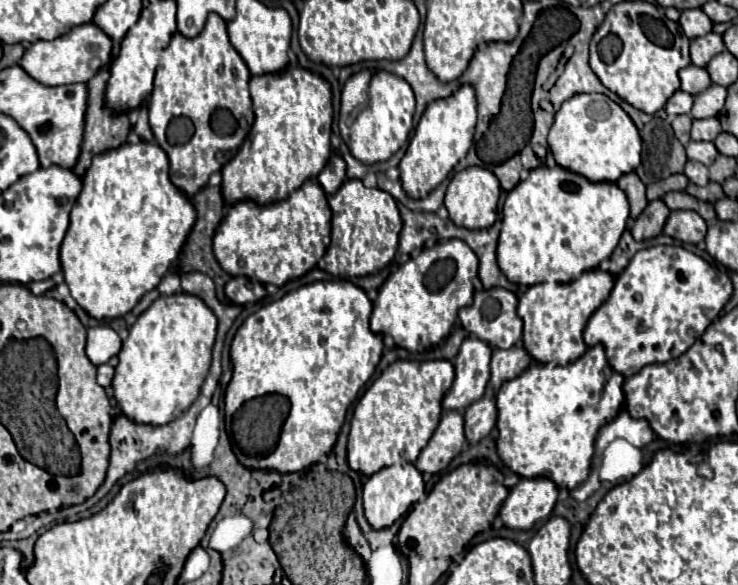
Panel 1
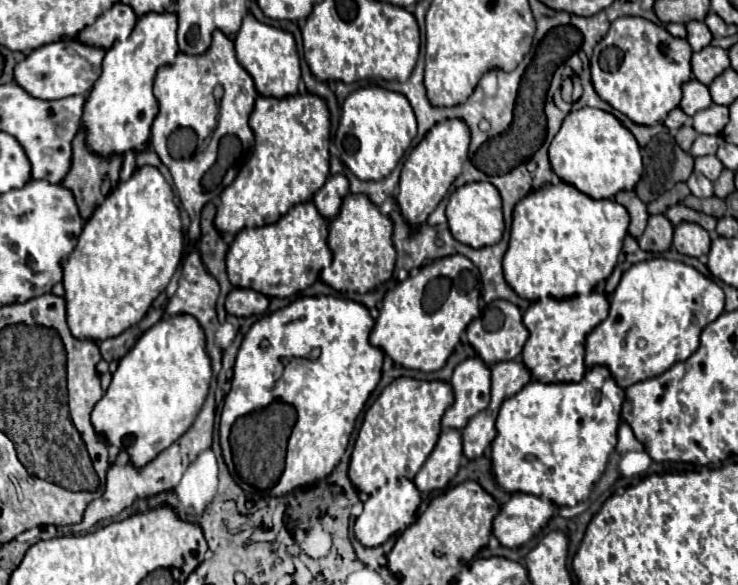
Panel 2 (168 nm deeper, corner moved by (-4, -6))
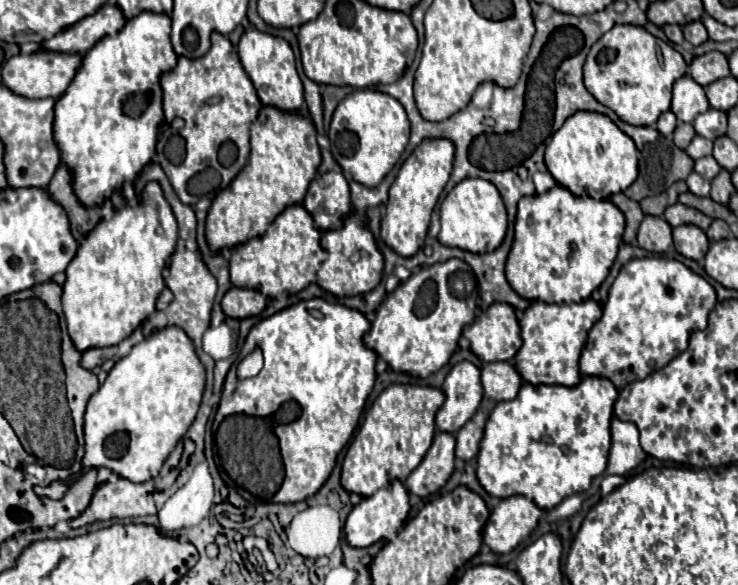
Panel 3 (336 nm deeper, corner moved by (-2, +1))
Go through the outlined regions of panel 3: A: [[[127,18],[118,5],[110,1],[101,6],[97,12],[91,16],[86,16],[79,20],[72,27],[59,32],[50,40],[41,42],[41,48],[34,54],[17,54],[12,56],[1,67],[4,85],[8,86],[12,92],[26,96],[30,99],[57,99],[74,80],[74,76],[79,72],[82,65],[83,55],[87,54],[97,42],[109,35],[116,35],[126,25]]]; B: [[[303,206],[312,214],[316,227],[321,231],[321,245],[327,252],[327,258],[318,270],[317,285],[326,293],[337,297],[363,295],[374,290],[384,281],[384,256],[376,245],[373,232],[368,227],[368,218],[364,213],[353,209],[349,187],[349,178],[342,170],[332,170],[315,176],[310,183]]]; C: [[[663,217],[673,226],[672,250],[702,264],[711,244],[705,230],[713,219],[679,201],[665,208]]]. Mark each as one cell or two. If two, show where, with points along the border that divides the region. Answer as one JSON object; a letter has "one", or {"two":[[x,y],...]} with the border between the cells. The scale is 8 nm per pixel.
{"A":{"two":[[41,48],[52,48],[55,51],[64,52],[79,52],[82,55]]},"B":{"two":[[352,208],[337,227],[325,229],[321,232]]},"C":{"two":[[673,229],[681,223],[694,223],[704,231]]}}

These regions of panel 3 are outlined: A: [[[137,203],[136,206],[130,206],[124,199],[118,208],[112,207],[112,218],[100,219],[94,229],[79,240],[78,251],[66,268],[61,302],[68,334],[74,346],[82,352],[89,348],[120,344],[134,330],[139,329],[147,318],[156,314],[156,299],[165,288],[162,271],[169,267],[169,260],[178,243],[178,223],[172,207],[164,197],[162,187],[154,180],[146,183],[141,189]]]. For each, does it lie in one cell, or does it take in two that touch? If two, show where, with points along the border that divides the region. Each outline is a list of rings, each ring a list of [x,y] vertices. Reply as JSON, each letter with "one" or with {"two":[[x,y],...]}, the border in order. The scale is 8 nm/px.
{"A":"one"}

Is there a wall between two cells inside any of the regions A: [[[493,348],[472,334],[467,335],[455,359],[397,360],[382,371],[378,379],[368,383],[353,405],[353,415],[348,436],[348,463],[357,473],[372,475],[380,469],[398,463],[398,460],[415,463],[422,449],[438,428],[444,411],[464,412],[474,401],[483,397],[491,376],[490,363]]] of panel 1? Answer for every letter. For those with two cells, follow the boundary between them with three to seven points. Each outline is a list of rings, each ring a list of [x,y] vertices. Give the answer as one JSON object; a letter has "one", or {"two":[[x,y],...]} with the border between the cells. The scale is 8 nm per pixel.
{"A":{"two":[[453,360],[453,379],[441,400],[441,407],[444,410]]}}

